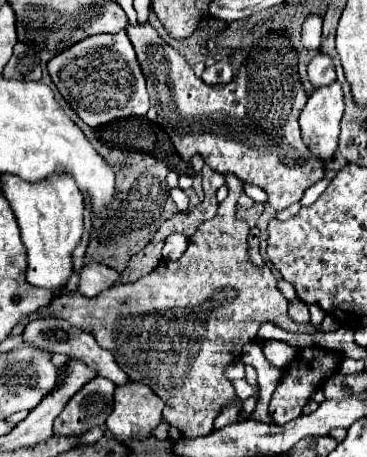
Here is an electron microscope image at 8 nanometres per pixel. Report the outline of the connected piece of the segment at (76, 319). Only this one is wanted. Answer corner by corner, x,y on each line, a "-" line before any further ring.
226,172
224,178
230,188
228,198
220,204
218,214
212,220
206,220
196,228
194,236
188,240
186,252
178,260
162,260
150,274
142,276
140,280
114,286
94,298
86,298
80,292
60,294
42,306
42,310
28,314
18,322
28,324
32,320
56,318
68,320
72,326
88,330
104,350
114,354
118,366
134,382
150,386
164,400
164,420
178,428
182,438
198,438
214,430
212,422
218,416
218,410
236,396
230,380
222,376
222,368
240,356
246,342
256,340
256,332
262,322
274,322
290,332
310,334
318,330
318,326
312,324
292,322
288,316
288,300
278,290
278,280
272,270
268,266
256,268
248,262
246,252
250,226
234,218
234,208
238,196
242,194
242,180
230,172

